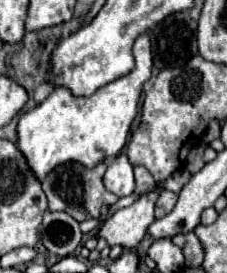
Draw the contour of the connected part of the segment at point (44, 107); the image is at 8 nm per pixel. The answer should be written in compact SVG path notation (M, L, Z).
M144 33L134 41L134 59L136 67L132 73L100 87L90 97L74 97L68 89L58 87L50 93L50 97L24 113L18 121L18 147L20 153L28 159L28 167L36 179L44 179L52 169L64 163L80 163L88 169L96 167L100 161L114 159L128 141L130 125L136 117L142 85L150 79L152 71L152 51L150 51L150 35Z

